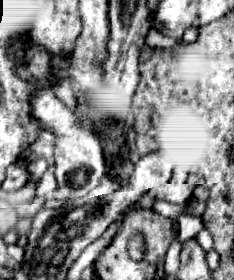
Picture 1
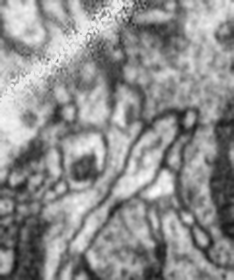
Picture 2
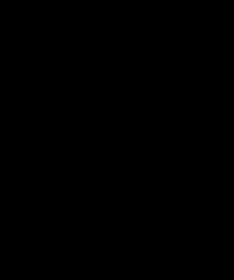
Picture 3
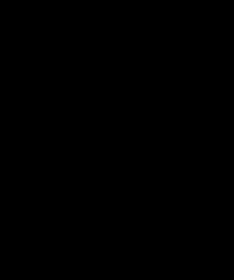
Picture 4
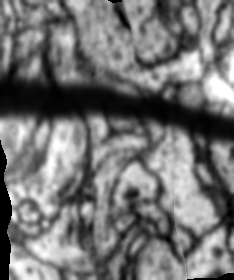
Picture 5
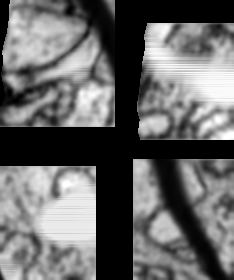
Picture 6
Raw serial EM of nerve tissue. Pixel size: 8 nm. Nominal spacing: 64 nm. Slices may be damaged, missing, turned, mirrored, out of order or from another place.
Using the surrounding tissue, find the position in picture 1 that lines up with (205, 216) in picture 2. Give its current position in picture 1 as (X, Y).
(224, 242)

